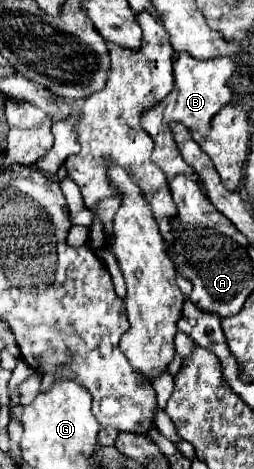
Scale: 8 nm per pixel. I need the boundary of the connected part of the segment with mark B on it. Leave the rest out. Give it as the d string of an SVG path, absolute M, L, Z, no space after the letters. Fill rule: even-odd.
M180 52L178 58L174 58L174 88L172 88L172 92L164 98L164 102L158 102L156 106L152 106L152 110L144 110L144 118L142 118L144 130L154 140L152 160L164 170L164 174L168 178L172 178L176 174L186 174L186 176L194 174L192 168L184 162L180 150L176 150L176 142L170 132L170 122L180 122L190 130L198 130L200 134L206 134L212 116L224 104L228 104L232 100L234 88L232 88L230 80L236 74L236 70L238 70L238 64L228 56L198 60L198 58L192 58L190 54Z

